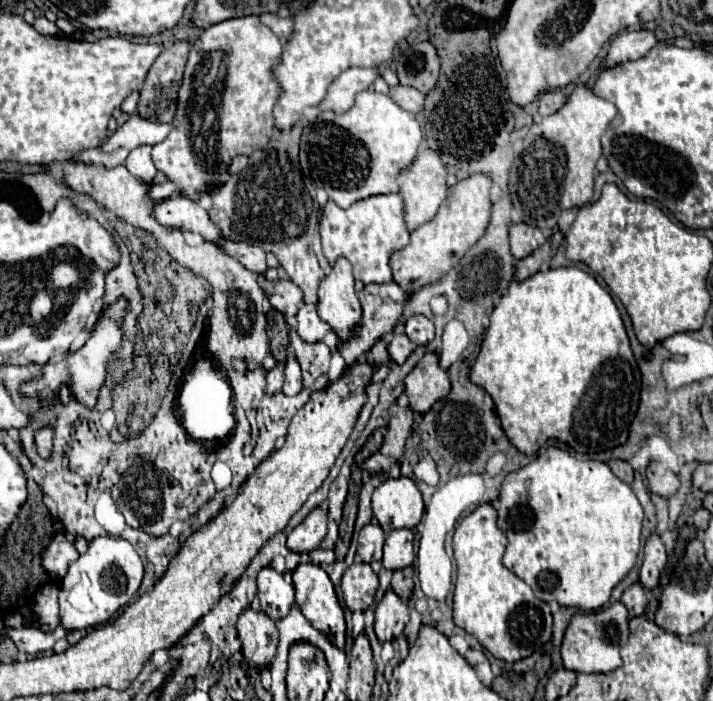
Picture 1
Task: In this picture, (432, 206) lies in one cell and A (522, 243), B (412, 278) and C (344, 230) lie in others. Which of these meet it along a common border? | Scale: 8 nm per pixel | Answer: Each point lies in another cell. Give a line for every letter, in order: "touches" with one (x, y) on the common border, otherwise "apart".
A: apart
B: touches (435, 213)
C: touches (404, 211)

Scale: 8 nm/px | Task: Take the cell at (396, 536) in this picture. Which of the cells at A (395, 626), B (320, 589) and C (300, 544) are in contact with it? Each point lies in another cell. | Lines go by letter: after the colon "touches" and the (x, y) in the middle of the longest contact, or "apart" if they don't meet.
A: apart
B: apart
C: apart

